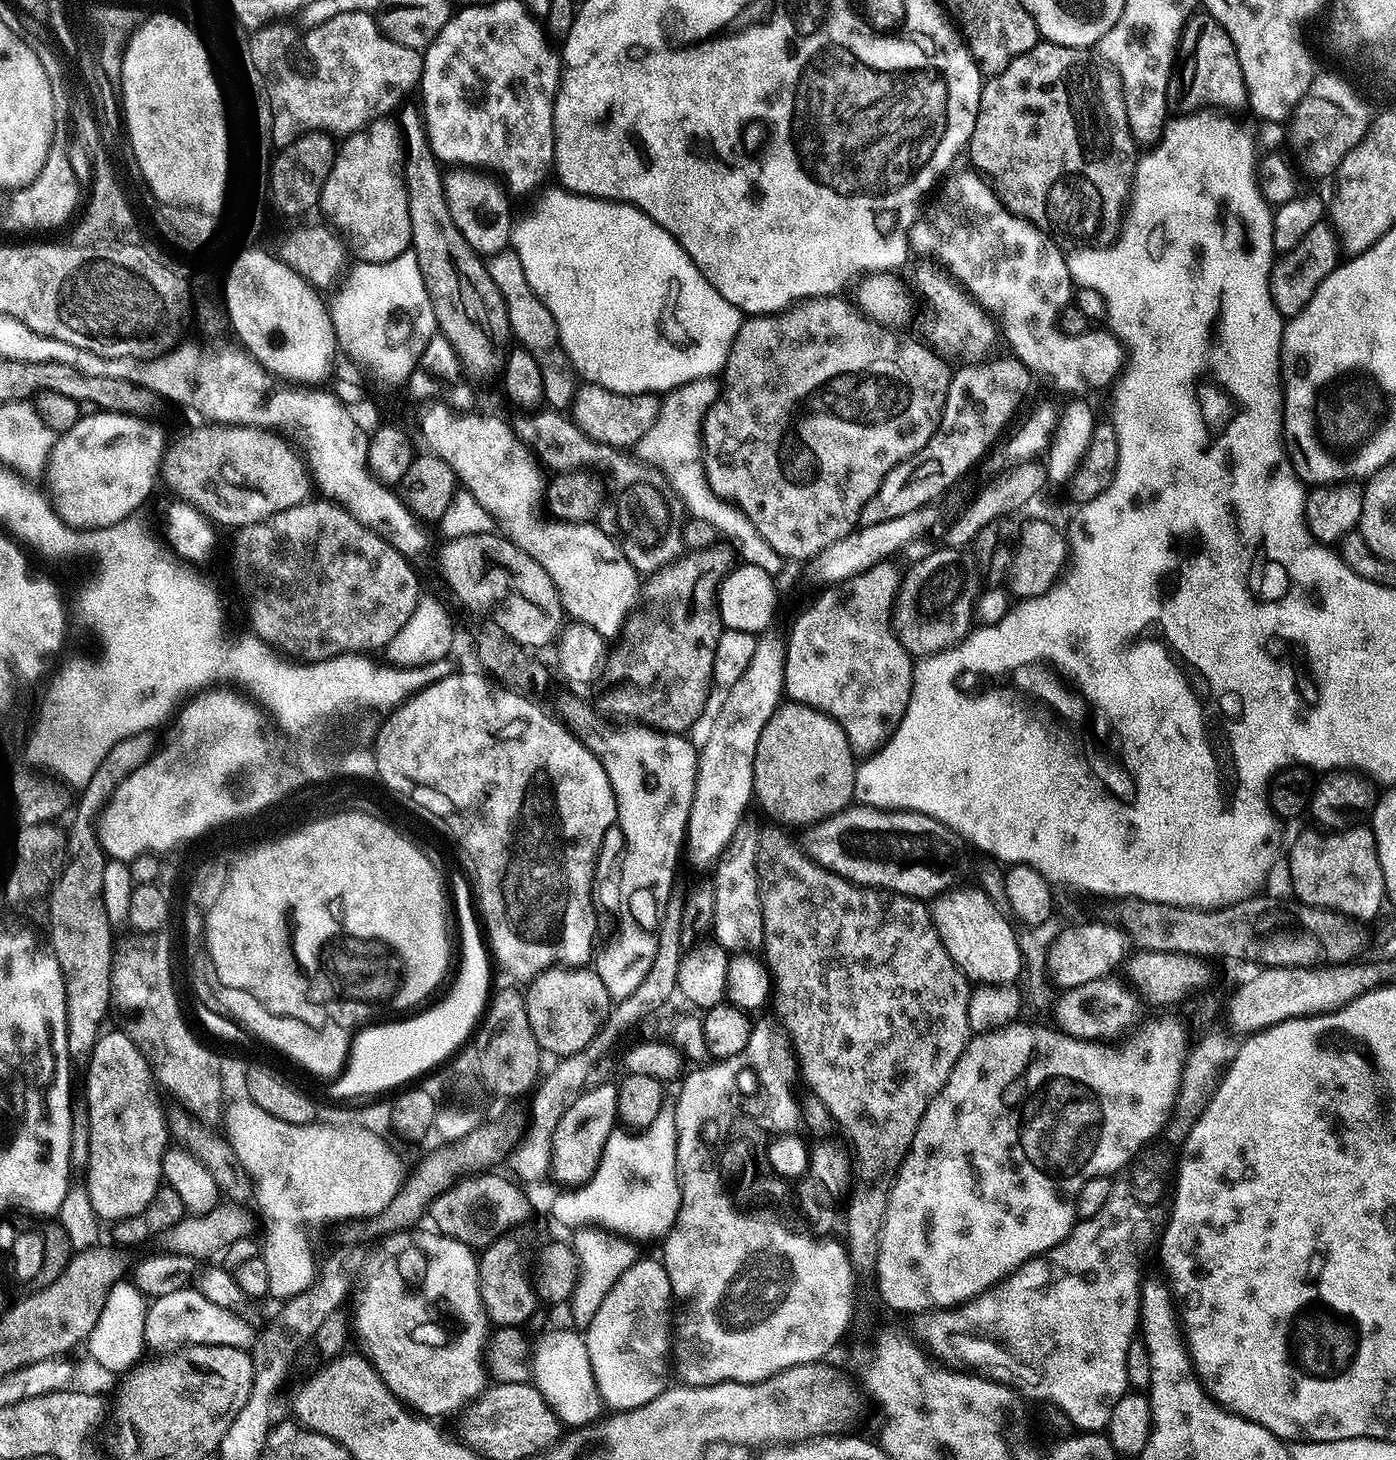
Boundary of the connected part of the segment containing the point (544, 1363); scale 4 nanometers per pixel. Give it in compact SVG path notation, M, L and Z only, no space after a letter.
M575 1329L543 1331L531 1349L531 1381L555 1414L567 1427L580 1427L598 1420L604 1403L590 1366L585 1337Z

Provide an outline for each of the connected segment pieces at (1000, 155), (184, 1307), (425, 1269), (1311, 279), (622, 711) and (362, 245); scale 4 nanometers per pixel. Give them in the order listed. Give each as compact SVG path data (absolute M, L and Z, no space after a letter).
M1038 42L1026 54L1015 56L1010 62L1010 66L1006 66L1006 70L1002 70L1002 74L987 77L980 90L974 134L970 134L968 139L966 156L972 159L971 167L973 169L986 174L987 179L994 182L1000 199L1014 215L1030 221L1031 224L1041 228L1044 232L1055 234L1057 237L1065 236L1068 240L1076 240L1072 242L1077 245L1107 246L1116 239L1120 230L1126 199L1130 194L1132 178L1136 174L1138 145L1135 138L1132 137L1132 131L1126 118L1126 102L1120 79L1116 77L1116 73L1111 68L1095 59L1092 61L1088 55L1089 53L1083 48Z
M185 1286L170 1294L157 1296L148 1305L145 1319L144 1342L152 1350L170 1350L186 1344L217 1344L247 1349L253 1343L254 1331L248 1320L243 1320L238 1311L209 1299L194 1286Z
M409 1230L406 1232L394 1232L391 1236L385 1236L375 1245L376 1248L364 1260L360 1268L360 1281L355 1281L350 1292L350 1324L354 1329L354 1336L360 1339L363 1355L376 1368L376 1373L386 1382L386 1386L409 1409L415 1410L425 1418L440 1418L447 1412L457 1412L469 1402L476 1399L486 1387L486 1373L484 1364L484 1345L490 1333L490 1321L484 1313L484 1303L480 1297L480 1279L478 1278L478 1256L467 1244L458 1242L454 1238L444 1236L435 1230L420 1232L421 1230Z
M1324 222L1314 226L1314 230L1310 230L1310 234L1302 238L1302 242L1298 242L1298 246L1283 253L1273 263L1272 272L1268 276L1272 301L1280 315L1285 318L1297 316L1306 306L1306 302L1314 298L1314 290L1318 290L1318 286L1322 286L1322 282L1336 268L1341 256L1342 250L1338 245L1336 233Z
M704 550L681 554L643 581L638 603L629 612L615 641L617 644L613 648L611 645L602 665L602 676L608 679L609 688L600 696L598 708L601 713L628 716L624 718L631 718L649 728L659 728L661 732L677 734L687 733L687 728L703 714L708 704L708 691L714 688L714 650L722 631L718 589L725 571L722 561L708 555L712 554Z
M381 118L375 120L373 124L368 125L368 127L363 128L361 132L351 133L351 135L349 135L345 140L348 141L339 147L336 162L332 167L332 172L328 175L327 182L324 184L324 192L320 195L319 207L321 209L324 208L325 214L333 220L331 223L335 225L335 227L339 229L341 233L343 233L343 235L346 237L347 243L351 245L351 247L352 244L354 247L356 247L356 252L358 255L360 255L358 257L361 261L366 263L388 263L392 259L398 258L398 256L402 255L404 252L409 251L410 245L412 243L411 211L408 208L408 183L404 177L406 140L402 135L402 128L399 128L399 126L396 125L394 121L392 121L392 118Z

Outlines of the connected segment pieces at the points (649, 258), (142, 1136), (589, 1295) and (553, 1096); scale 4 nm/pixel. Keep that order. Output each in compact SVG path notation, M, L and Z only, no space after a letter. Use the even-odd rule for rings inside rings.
M563 186L556 188L545 187L539 193L536 205L529 210L528 216L524 216L515 221L512 229L511 251L518 254L522 262L522 270L526 270L526 282L542 298L546 310L554 314L554 322L558 326L560 344L566 350L570 362L576 367L576 375L581 381L597 384L606 390L614 390L618 394L633 396L634 394L667 394L672 389L689 384L695 380L707 380L716 378L723 373L726 366L726 358L730 354L730 346L734 346L734 338L738 334L742 323L742 314L694 266L690 254L682 245L669 234L665 228L658 226L642 210L638 210L632 204L621 204L618 200L600 200L597 196L579 196L576 192L569 192Z
M105 1031L96 1039L92 1052L86 1057L88 1077L82 1092L86 1097L90 1116L89 1164L86 1185L89 1201L101 1221L125 1220L150 1206L150 1198L162 1187L162 1158L170 1146L170 1133L165 1105L156 1101L157 1085L149 1059L140 1052L124 1031Z
M596 1226L577 1229L573 1236L575 1238L572 1238L572 1245L579 1258L580 1276L579 1282L575 1284L575 1289L568 1301L568 1307L572 1310L574 1322L572 1324L577 1329L585 1330L590 1326L594 1314L597 1313L600 1304L604 1302L604 1298L609 1294L618 1278L637 1261L637 1245L625 1237Z
M614 1026L610 1028L601 1027L599 1033L594 1036L580 1051L568 1055L556 1062L554 1070L543 1077L543 1080L533 1091L532 1104L530 1106L530 1116L532 1124L526 1128L520 1143L509 1153L508 1166L519 1181L523 1183L534 1182L542 1177L547 1177L551 1169L552 1146L551 1140L553 1130L557 1128L562 1114L573 1103L581 1090L594 1066L606 1055L615 1044L619 1043L619 1036L614 1033ZM526 1181L526 1182L525 1182Z

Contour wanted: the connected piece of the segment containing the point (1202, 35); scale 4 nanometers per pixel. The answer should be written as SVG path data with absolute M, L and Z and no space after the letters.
M1197 11L1186 22L1180 36L1178 49L1178 71L1174 76L1175 87L1180 87L1180 104L1188 114L1201 110L1226 110L1222 108L1244 108L1248 103L1248 91L1238 66L1234 42L1218 26L1218 22L1207 12Z

